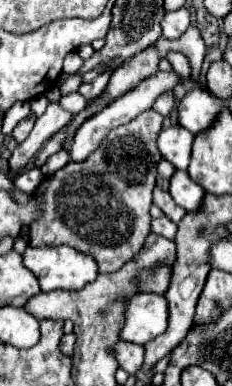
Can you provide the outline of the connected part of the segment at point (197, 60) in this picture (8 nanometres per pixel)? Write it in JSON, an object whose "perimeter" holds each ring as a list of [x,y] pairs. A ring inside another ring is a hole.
{"perimeter":[[[190,25],[180,39],[168,41],[165,37],[160,37],[156,43],[158,43],[158,53],[161,59],[165,59],[170,51],[184,53],[190,61],[190,79],[188,79],[188,83],[196,83],[200,89],[206,89],[204,83],[200,81],[200,69],[202,69],[206,49],[204,49],[204,39],[200,35],[200,29],[196,25]]]}

